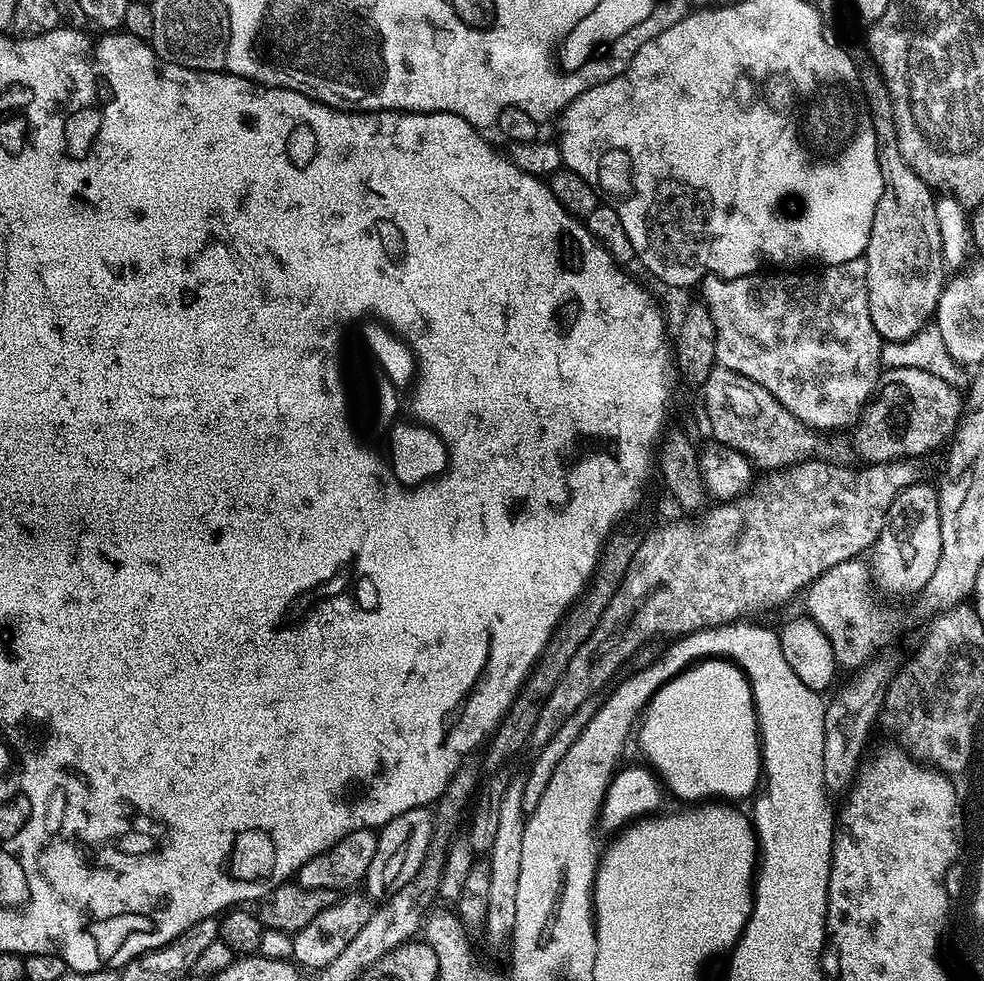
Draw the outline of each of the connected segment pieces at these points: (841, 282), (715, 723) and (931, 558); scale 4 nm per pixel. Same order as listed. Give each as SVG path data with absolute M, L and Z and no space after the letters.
M863 256L854 258L850 262L842 262L841 264L829 264L825 270L816 270L820 272L808 272L803 276L803 271L800 270L788 270L785 276L764 276L765 274L753 274L751 276L739 276L738 278L730 278L729 280L723 280L721 276L705 276L702 281L702 299L707 304L710 314L714 318L714 330L716 331L716 362L719 367L730 370L731 372L737 372L742 374L746 378L750 378L750 382L758 382L758 386L762 386L762 390L770 390L770 394L774 394L774 398L778 398L778 402L782 402L782 406L786 406L786 410L790 410L790 414L794 414L802 422L809 424L811 428L817 430L848 430L853 427L861 419L862 413L869 400L872 399L877 384L880 382L882 375L882 365L880 362L880 350L882 347L882 341L878 330L874 330L874 322L870 318L870 302L868 301L868 287L866 286L866 262Z
M708 658L673 676L645 705L637 734L645 761L684 802L736 802L759 787L762 753L752 689L732 661Z
M915 482L894 498L886 522L882 526L882 534L870 552L870 571L881 589L923 590L937 569L941 549L939 494L932 484L930 486Z

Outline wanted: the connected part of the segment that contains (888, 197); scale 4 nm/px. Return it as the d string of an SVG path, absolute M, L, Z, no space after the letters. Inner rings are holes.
M891 122L877 123L878 166L882 170L884 189L878 198L878 216L874 216L874 236L908 234L908 332L918 335L924 325L936 315L938 298L946 283L946 267L943 260L942 237L935 213L937 197L929 184L908 165L898 148L896 126Z

